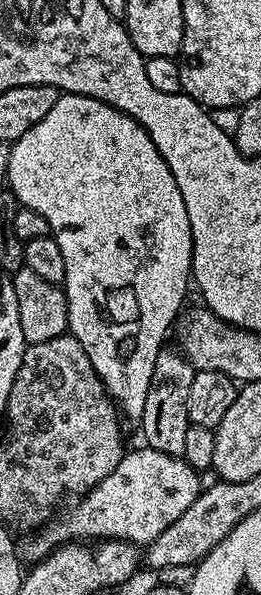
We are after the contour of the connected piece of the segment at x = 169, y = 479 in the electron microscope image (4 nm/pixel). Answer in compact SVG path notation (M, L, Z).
M139 446L135 452L127 451L116 470L81 497L67 516L59 515L53 523L43 527L26 552L31 561L37 562L55 548L71 542L126 540L139 546L150 544L196 502L200 491L198 478L199 473L193 466L177 456L145 446Z

